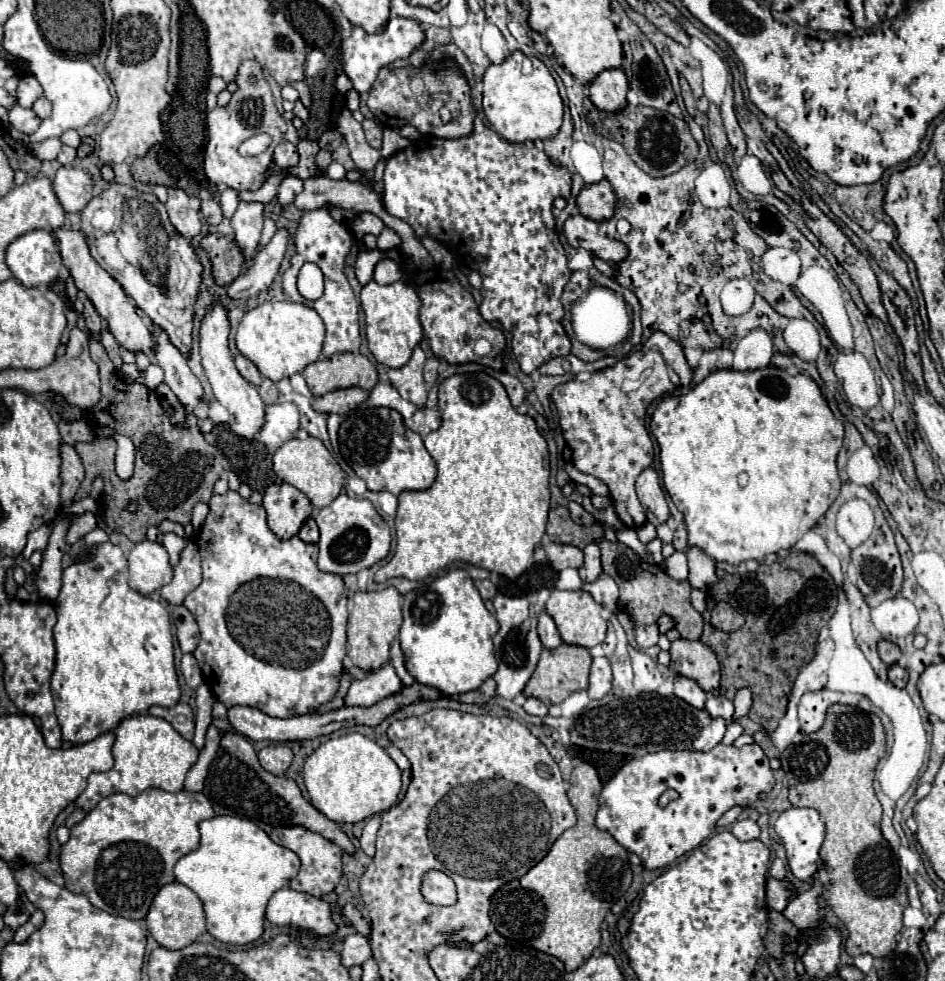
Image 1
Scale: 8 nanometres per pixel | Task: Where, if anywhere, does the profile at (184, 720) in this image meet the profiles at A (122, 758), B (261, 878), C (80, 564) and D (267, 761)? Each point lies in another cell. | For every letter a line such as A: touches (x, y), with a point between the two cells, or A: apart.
A: touches (171, 726)
B: apart
C: touches (161, 706)
D: apart

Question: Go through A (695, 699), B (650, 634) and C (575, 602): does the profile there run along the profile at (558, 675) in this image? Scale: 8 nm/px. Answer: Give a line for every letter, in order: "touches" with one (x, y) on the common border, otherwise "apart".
A: apart
B: apart
C: touches (576, 644)

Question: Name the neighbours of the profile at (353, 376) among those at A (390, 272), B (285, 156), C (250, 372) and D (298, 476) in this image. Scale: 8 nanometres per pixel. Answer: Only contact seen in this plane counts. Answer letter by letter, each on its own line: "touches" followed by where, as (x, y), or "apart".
A: apart
B: apart
C: apart
D: apart

